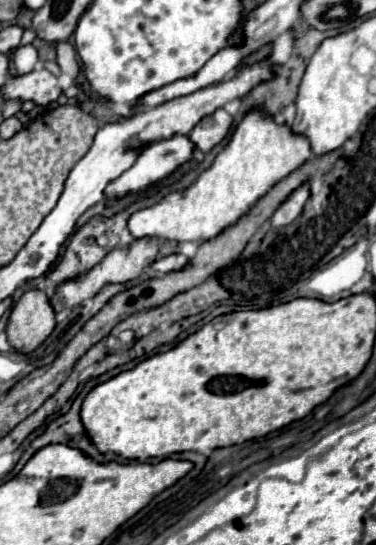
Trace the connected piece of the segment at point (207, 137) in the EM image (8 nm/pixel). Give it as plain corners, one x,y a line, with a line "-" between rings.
216,110
210,116
204,116
188,134
188,138
192,140
192,144
202,150
208,152
212,150
230,130
232,126
232,116
224,110

